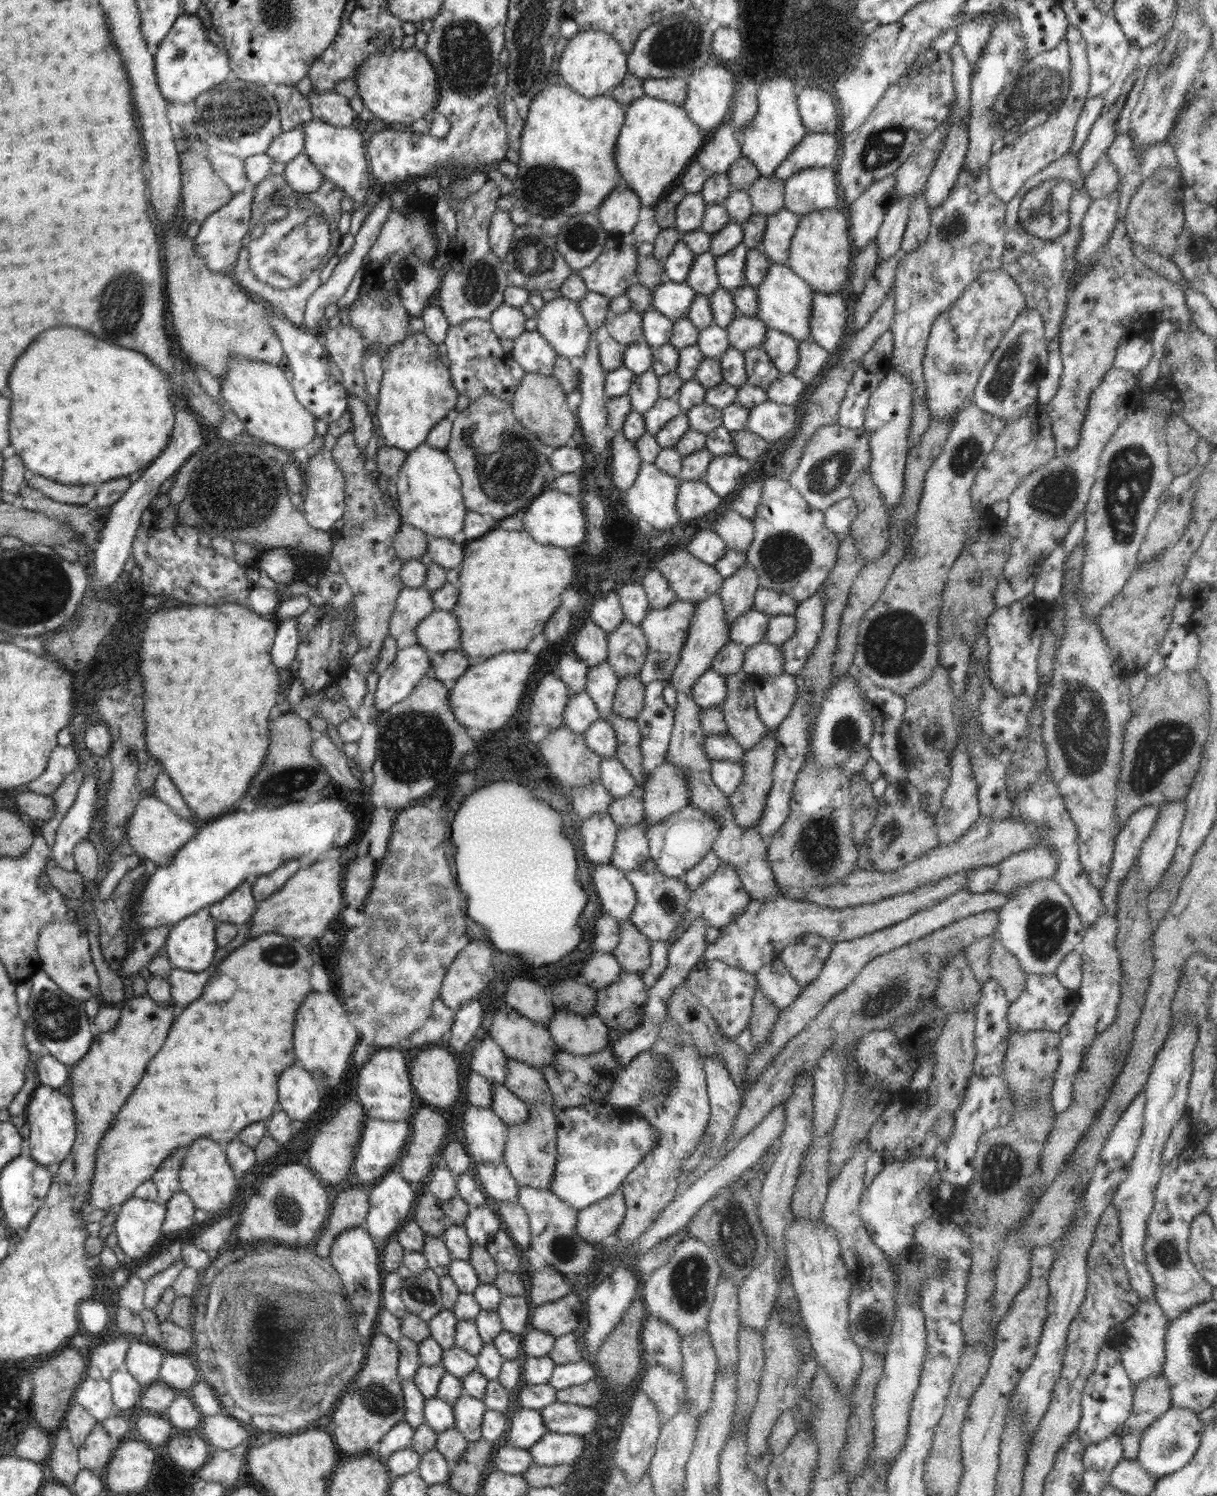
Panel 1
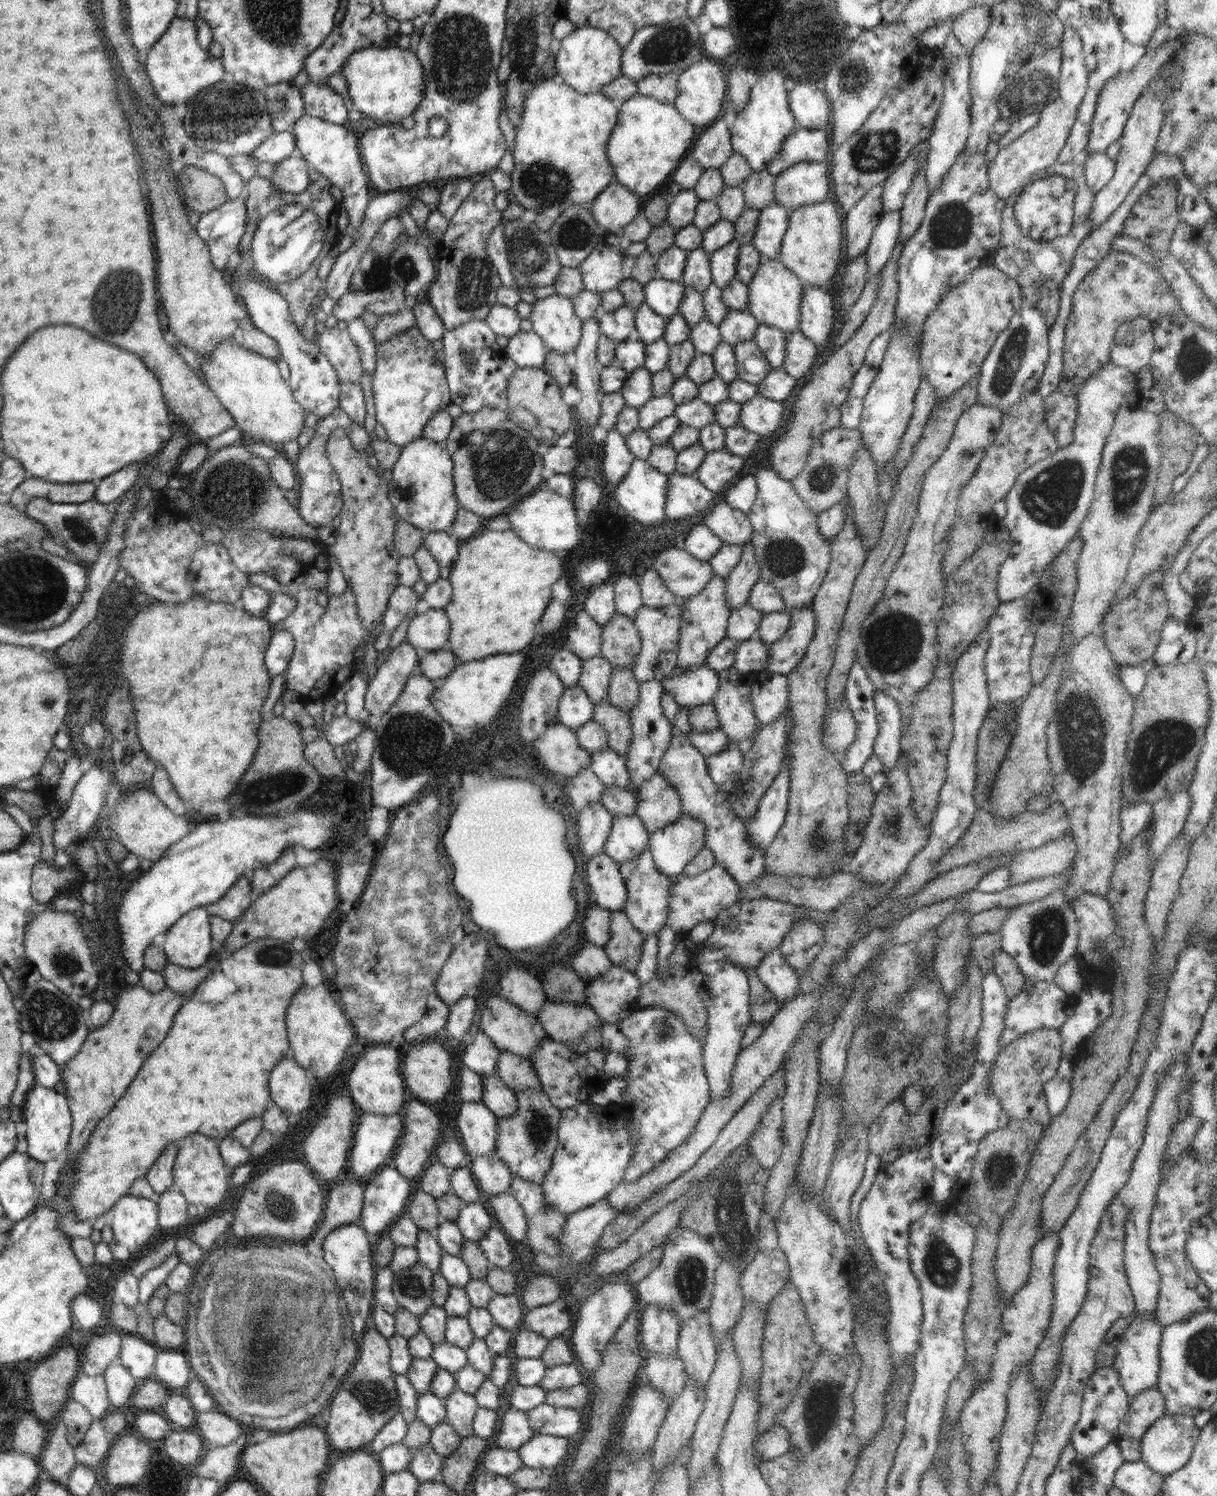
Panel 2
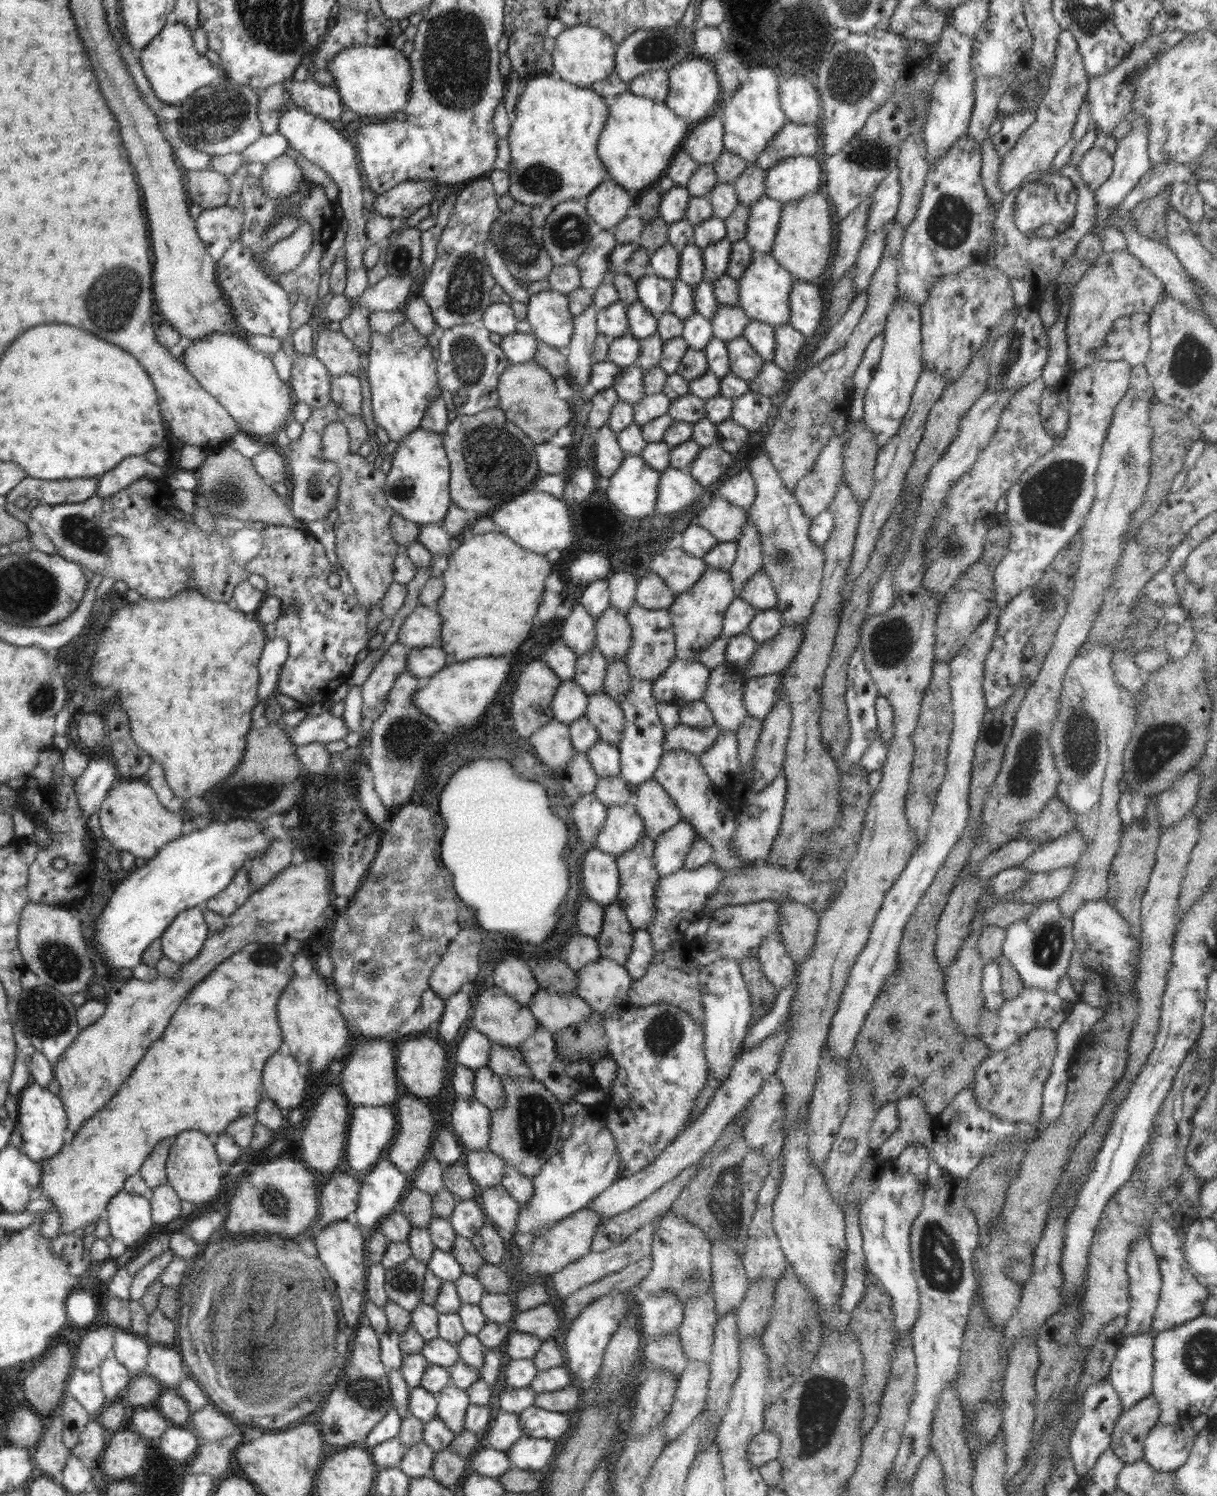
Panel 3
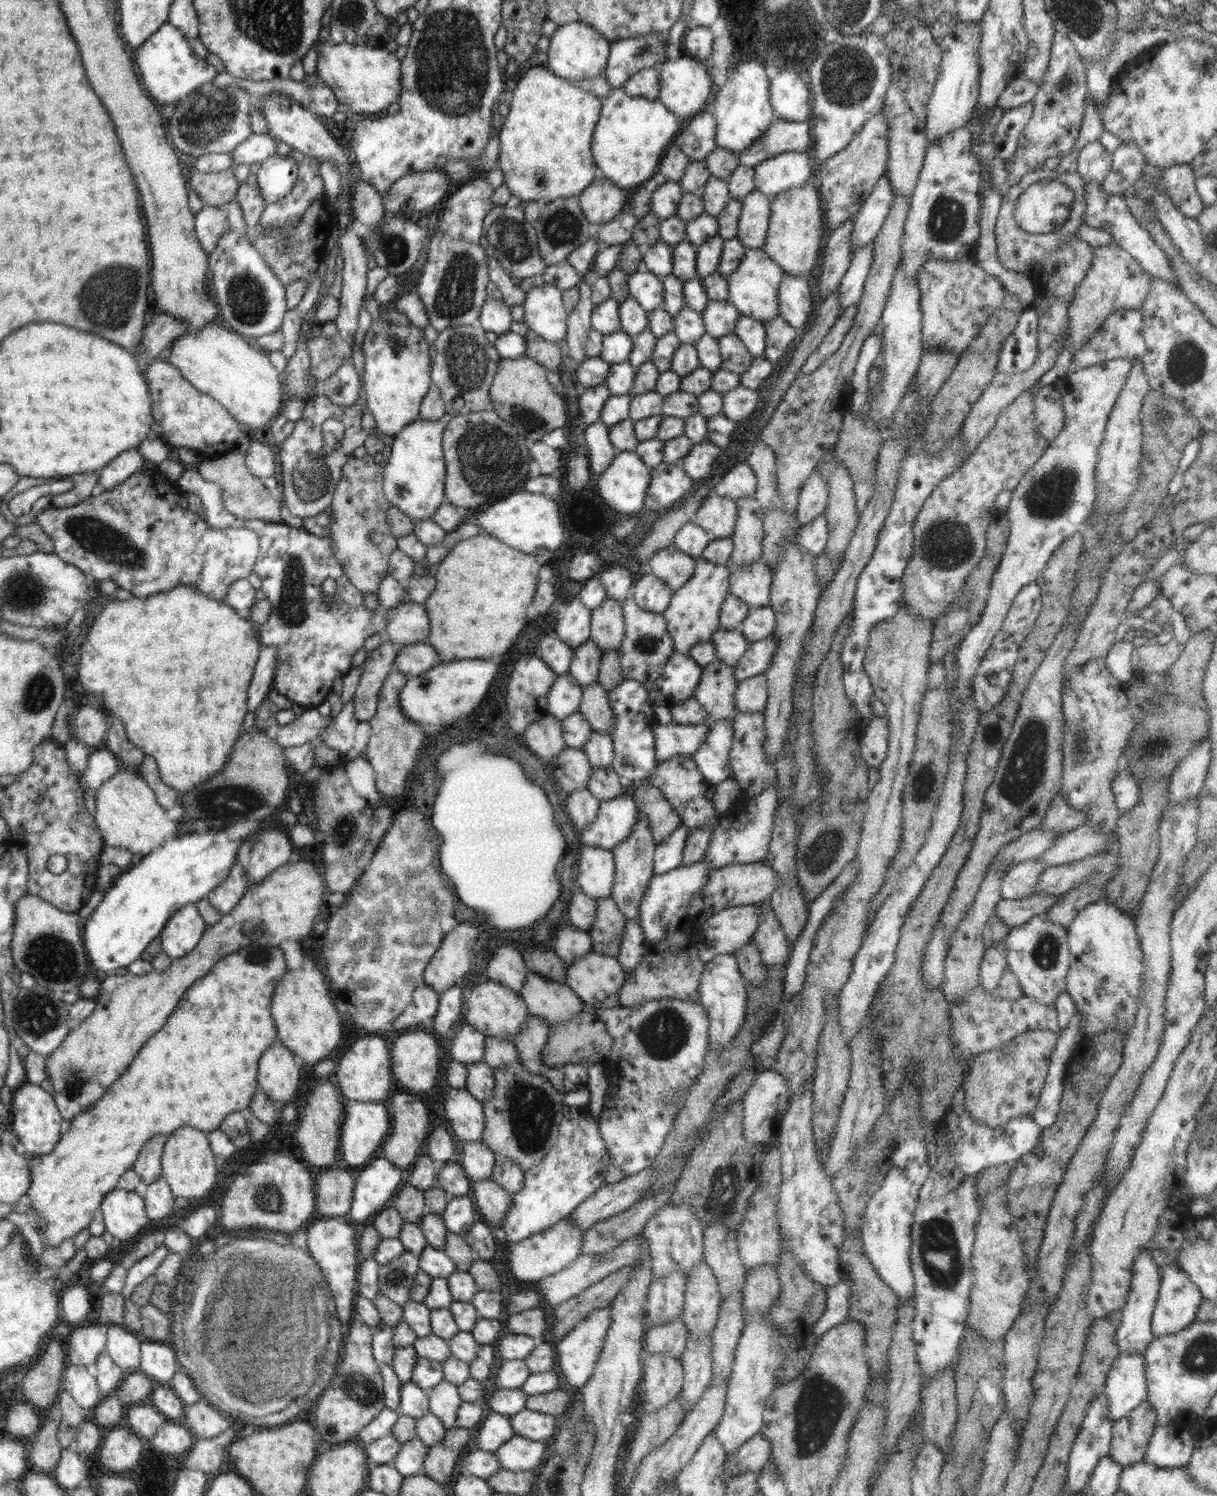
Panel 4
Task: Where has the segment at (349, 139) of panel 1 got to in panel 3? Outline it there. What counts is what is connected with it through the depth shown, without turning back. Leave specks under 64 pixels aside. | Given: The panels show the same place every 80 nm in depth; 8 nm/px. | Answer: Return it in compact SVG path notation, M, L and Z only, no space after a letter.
M286 103L281 110L277 132L288 140L289 146L298 151L306 160L318 165L338 186L338 202L344 211L344 218L348 221L348 231L339 235L339 242L344 246L346 269L346 286L344 295L352 301L360 299L360 295L368 289L367 268L362 263L362 256L368 248L366 238L366 222L368 222L369 209L365 208L365 190L362 184L359 157L355 147L350 143L336 125L319 116L304 112L295 103Z

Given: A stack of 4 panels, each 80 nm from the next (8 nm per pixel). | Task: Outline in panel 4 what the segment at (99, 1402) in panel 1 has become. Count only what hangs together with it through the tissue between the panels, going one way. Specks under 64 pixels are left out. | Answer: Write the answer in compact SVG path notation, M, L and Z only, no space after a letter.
M67 1362L62 1379L63 1389L67 1390L72 1398L87 1411L91 1412L104 1396L98 1388L96 1377L91 1376L85 1366Z

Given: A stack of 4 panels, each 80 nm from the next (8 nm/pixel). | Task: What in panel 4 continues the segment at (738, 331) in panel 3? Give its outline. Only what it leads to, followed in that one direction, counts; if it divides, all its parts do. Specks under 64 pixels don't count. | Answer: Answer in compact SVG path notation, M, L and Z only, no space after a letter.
M710 300L706 310L701 313L705 326L705 334L712 338L720 338L734 332L735 322L742 316L732 304Z

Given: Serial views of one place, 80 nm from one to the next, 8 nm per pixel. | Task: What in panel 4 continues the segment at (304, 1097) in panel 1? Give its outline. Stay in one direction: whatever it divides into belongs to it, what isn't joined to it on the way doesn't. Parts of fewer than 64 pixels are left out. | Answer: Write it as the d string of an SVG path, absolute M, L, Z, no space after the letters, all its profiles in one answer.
M276 1042L268 1046L258 1062L258 1084L273 1101L290 1102L300 1082L301 1063L290 1049Z

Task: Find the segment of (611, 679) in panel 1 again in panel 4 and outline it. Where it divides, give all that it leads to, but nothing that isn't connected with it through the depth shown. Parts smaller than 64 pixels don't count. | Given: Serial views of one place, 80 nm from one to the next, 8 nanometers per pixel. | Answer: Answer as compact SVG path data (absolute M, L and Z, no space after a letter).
M586 640L582 646L574 648L570 675L584 688L590 684L598 683L598 672L602 662L603 650L591 640Z

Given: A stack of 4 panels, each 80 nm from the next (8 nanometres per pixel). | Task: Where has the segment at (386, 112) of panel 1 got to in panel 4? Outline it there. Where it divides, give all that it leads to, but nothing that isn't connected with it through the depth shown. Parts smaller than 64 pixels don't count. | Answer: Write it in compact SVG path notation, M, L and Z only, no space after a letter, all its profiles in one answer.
M319 44L317 76L336 95L340 107L347 112L382 112L399 99L401 87L401 60L386 48L355 44Z

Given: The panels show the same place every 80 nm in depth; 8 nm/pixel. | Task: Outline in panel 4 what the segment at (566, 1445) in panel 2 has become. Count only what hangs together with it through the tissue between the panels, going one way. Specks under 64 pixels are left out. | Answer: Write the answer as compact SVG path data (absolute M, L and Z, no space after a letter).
M514 1435L493 1453L497 1456L500 1466L512 1472L537 1471L544 1458L545 1441L535 1441Z

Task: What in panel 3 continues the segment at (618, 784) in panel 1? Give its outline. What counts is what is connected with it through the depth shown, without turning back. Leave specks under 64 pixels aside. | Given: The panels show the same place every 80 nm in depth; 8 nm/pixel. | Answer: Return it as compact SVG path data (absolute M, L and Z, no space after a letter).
M598 739L586 752L589 763L599 778L621 778L619 749L608 741Z

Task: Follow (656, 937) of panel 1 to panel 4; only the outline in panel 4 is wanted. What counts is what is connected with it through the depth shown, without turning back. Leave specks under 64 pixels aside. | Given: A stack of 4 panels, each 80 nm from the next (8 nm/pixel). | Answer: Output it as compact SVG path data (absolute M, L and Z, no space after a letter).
M639 810L632 832L611 850L615 864L615 879L611 890L612 900L627 919L636 919L636 922L639 922L638 907L641 907L643 892L646 890L649 878L655 875L653 856L656 845L649 827L648 817L644 811Z

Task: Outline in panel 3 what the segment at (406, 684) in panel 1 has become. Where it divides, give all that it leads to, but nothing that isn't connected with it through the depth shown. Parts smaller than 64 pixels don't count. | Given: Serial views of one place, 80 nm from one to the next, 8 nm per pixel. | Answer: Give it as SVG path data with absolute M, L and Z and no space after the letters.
M394 643L382 654L368 680L361 685L363 718L376 721L384 712L388 693L396 678L408 673L408 652L410 648L406 645Z

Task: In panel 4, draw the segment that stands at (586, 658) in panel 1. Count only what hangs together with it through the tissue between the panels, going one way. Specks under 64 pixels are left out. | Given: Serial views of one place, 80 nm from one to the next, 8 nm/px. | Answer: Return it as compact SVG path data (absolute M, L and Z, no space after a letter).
M574 597L564 605L564 612L558 616L559 619L556 622L556 634L559 640L572 649L578 648L592 636L591 610L588 610L578 597Z

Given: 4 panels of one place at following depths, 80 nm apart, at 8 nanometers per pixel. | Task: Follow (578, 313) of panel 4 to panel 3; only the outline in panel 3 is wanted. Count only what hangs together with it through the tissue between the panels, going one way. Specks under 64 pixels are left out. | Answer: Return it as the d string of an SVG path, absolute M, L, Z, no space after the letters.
M592 305L582 314L574 316L572 340L565 350L568 369L574 374L582 390L589 385L592 365L596 362L592 356L594 342L599 333L595 319L596 312L596 307Z

